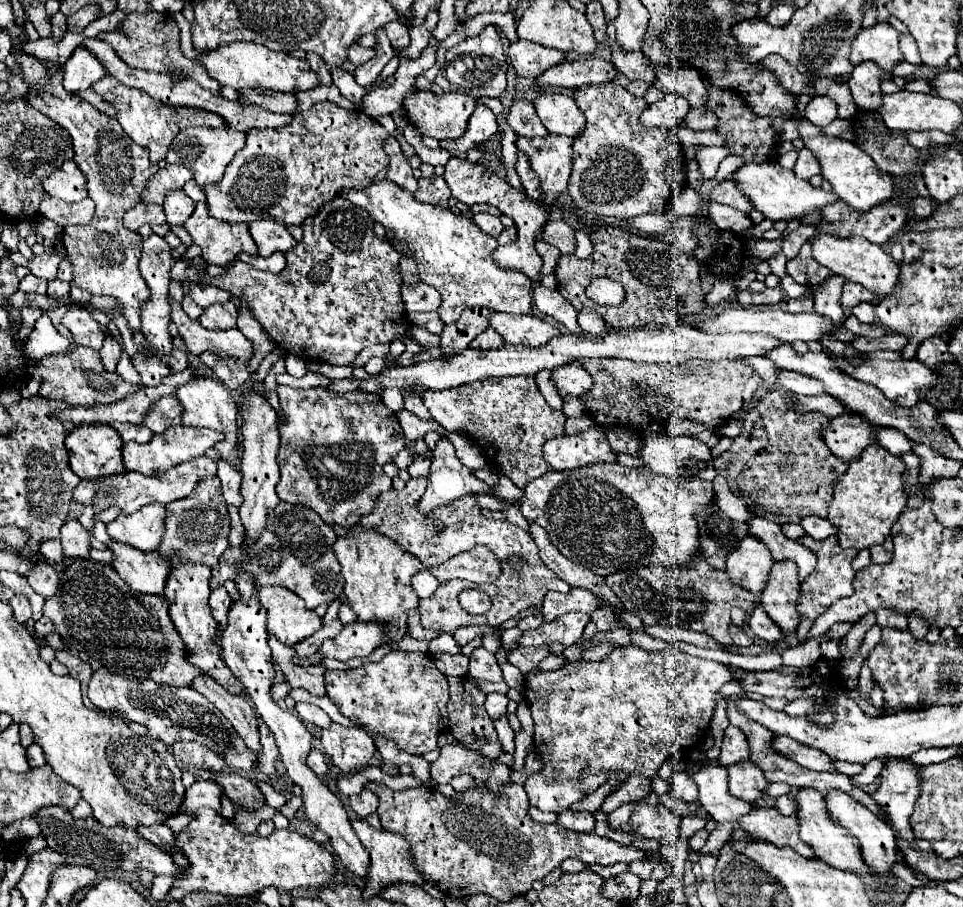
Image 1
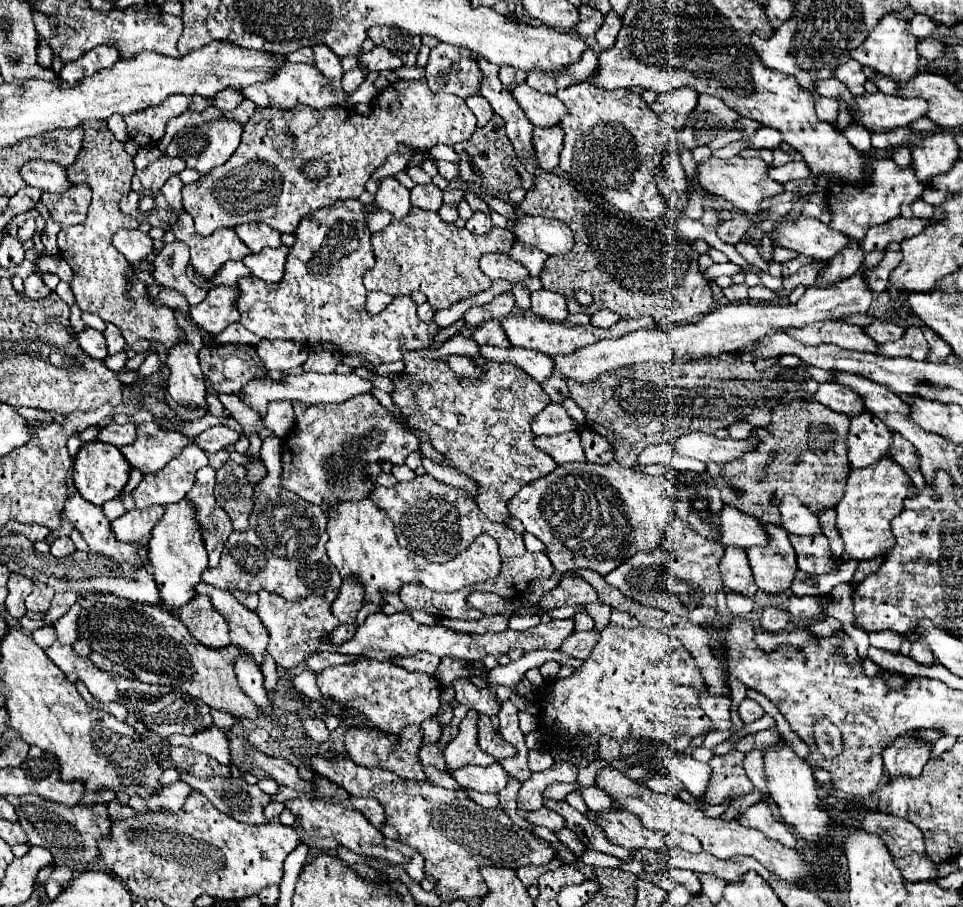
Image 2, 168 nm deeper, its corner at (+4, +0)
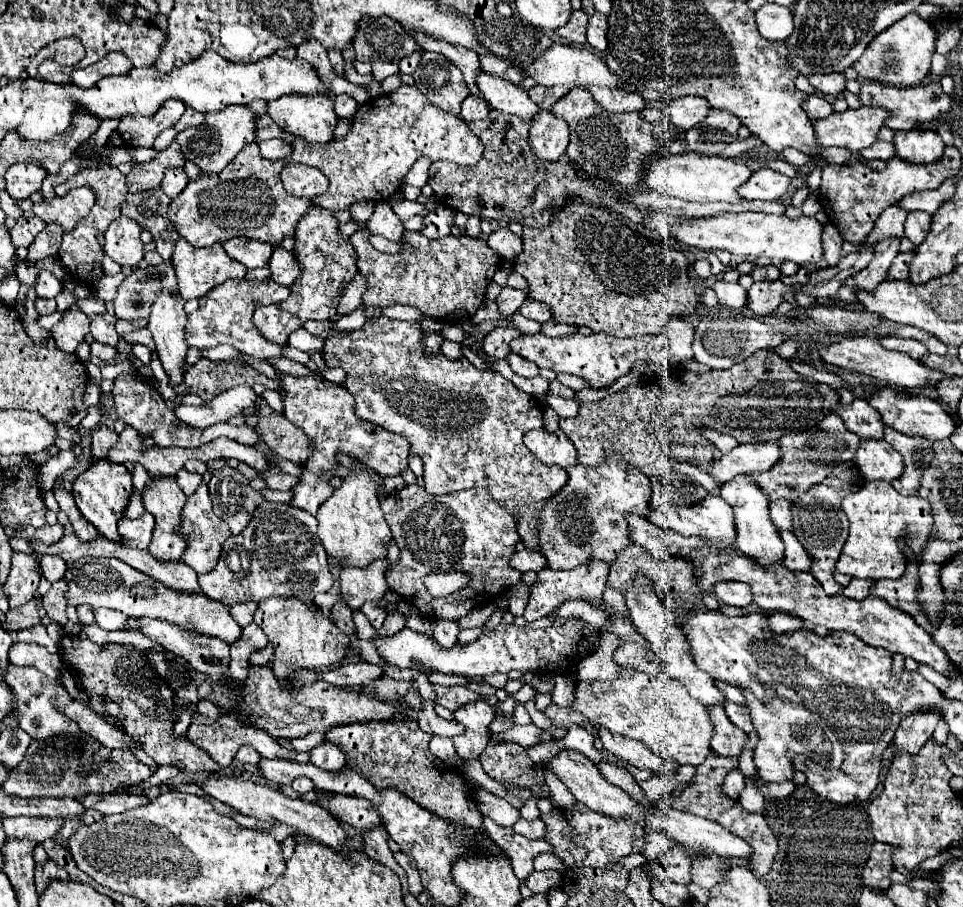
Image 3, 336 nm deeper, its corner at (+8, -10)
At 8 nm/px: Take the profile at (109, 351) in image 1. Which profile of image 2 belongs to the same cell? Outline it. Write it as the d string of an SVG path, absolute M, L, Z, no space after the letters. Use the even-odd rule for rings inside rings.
M112 322L106 324L104 338L106 338L106 344L108 344L108 352L110 352L110 354L118 354L118 352L122 352L124 346L126 346L126 342L124 342L118 326L114 326Z

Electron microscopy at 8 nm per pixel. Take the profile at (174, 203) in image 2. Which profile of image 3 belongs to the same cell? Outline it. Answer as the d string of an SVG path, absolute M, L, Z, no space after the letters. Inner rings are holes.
M168 168L166 170L166 176L164 176L164 180L162 180L162 192L170 198L170 200L174 200L184 188L186 188L186 184L188 184L188 176L184 174L184 170L176 170L176 168Z

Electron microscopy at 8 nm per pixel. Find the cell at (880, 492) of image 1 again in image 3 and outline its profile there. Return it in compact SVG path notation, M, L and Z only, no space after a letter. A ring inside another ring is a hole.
M884 480L866 482L858 492L846 496L842 500L842 512L850 520L850 534L842 548L836 570L850 574L852 578L900 578L906 568L906 554L898 548L896 538L908 528L908 546L916 556L920 556L932 528L928 500L920 496L902 496L892 488L890 482Z

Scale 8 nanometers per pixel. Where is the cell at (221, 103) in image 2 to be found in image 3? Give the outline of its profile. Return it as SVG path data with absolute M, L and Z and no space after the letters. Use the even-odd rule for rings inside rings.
M188 108L188 110L182 114L182 120L178 120L176 128L178 128L178 130L184 130L186 126L198 126L198 124L202 124L202 122L204 122L204 114L194 112L194 110Z

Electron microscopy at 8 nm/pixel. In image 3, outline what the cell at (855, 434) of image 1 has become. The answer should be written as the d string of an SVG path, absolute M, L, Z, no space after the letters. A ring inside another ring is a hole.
M860 440L854 462L864 480L892 482L904 468L902 456L886 440Z

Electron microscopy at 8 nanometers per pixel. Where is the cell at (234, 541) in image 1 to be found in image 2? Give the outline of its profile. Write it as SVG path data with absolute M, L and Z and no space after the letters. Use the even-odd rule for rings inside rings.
M226 460L222 468L216 470L216 502L226 510L234 530L246 530L252 510L254 486L250 486L246 474L246 466L238 466L234 460Z

